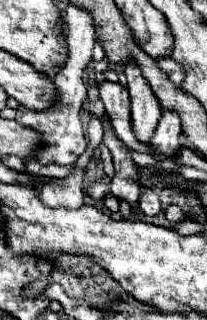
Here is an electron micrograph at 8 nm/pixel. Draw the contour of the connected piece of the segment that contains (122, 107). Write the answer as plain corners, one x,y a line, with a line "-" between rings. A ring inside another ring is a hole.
102,81
98,85
98,97
104,103
106,115
112,123
112,129
116,131
118,139
132,151
140,151
140,153
148,153
152,155
152,145
144,145
144,143
136,143
136,137
132,135
132,125
130,125
130,95
126,91
126,87
122,87
120,83
110,83
110,81

